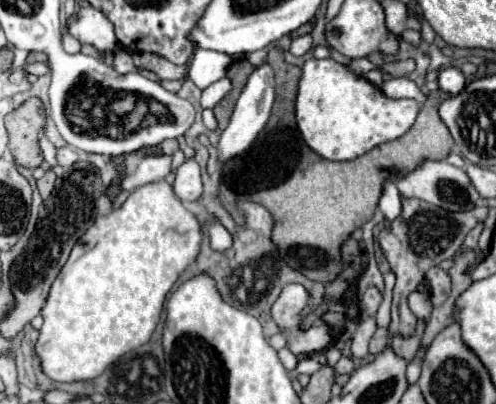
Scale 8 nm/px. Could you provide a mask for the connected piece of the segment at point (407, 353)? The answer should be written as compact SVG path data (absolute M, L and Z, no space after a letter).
M419 321L419 323L417 323L417 333L415 333L413 337L405 339L401 347L393 347L393 351L395 351L399 357L403 357L405 361L413 361L413 359L415 359L415 355L417 355L419 343L421 343L423 329L425 329L425 323L423 323L423 321Z

